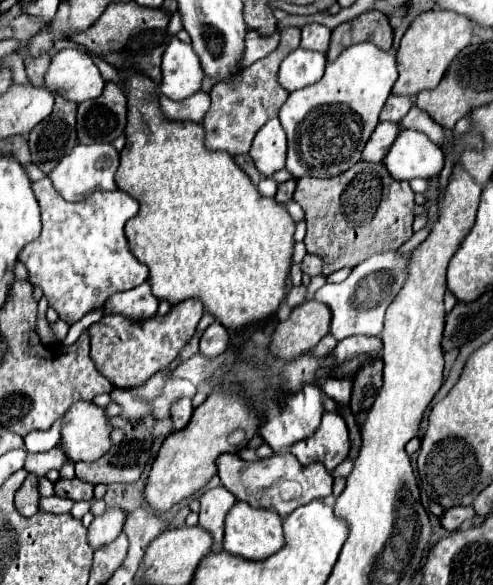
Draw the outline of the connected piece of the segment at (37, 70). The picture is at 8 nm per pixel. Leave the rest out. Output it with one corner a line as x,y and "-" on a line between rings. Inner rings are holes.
42,53
36,59
32,59
32,57
24,59
26,61
24,63
26,65
26,73
28,73
28,79
30,79
32,85
36,85
36,87
44,85
44,73
46,73
46,69
50,65
50,59
52,59
50,53

